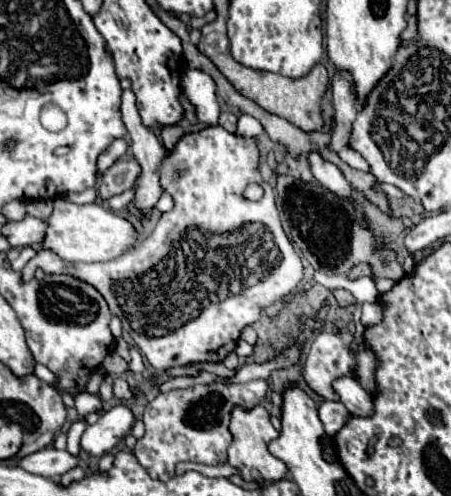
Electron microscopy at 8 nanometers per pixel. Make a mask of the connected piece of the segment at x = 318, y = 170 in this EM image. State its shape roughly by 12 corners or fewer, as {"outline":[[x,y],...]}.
{"outline":[[319,153],[307,155],[313,177],[337,197],[349,197],[343,173]]}

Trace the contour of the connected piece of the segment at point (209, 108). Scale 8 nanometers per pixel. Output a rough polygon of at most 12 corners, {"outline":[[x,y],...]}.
{"outline":[[189,69],[181,89],[203,125],[217,125],[221,109],[213,79]]}

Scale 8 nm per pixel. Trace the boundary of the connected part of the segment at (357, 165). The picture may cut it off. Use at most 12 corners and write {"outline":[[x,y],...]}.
{"outline":[[351,147],[339,151],[339,157],[353,169],[369,171],[367,161]]}

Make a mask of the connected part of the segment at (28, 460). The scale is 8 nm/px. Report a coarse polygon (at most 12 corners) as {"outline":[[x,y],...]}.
{"outline":[[53,447],[39,449],[19,467],[57,479],[81,463],[79,457]]}

